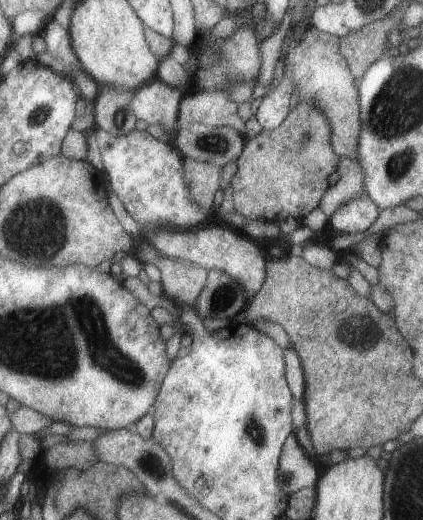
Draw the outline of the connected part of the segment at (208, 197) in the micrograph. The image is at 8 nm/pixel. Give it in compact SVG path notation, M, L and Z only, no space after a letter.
M186 157L186 180L192 188L196 202L202 208L214 209L216 194L222 189L224 169L212 162L202 162L196 158Z

